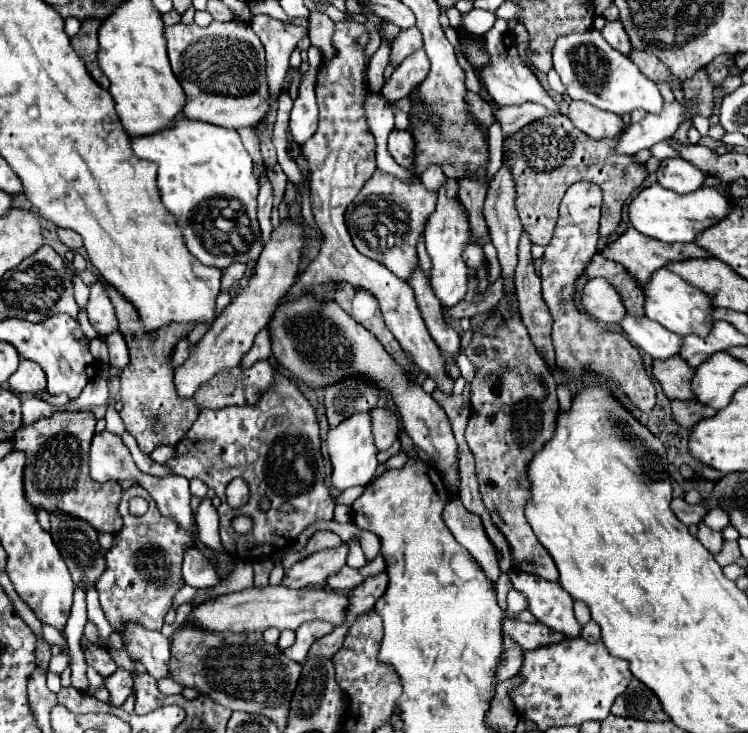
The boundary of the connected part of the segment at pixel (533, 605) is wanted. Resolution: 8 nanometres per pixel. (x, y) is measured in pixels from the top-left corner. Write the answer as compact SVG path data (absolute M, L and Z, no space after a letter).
M509 570L509 578L513 588L527 596L529 610L539 622L553 628L555 632L565 634L567 638L581 636L581 624L573 614L573 598L567 596L567 592L563 592L557 582L515 570Z

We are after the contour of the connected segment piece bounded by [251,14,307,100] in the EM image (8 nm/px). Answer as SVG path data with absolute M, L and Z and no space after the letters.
M255 16L251 20L255 34L261 38L263 48L267 52L267 78L269 78L269 92L271 100L279 94L283 86L283 78L289 68L289 56L295 50L297 42L307 34L301 26L291 26L279 22L271 16Z

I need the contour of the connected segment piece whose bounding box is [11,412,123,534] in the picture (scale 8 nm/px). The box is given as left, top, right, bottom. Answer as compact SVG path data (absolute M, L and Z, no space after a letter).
M55 412L33 424L23 424L13 432L13 450L25 452L23 490L35 510L59 512L87 520L97 532L115 534L123 528L117 512L123 489L118 484L99 484L89 476L89 444L95 434L95 418L89 412Z

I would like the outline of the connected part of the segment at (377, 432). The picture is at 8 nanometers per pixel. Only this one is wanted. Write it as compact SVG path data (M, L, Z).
M375 408L371 410L373 418L373 436L375 436L375 446L379 450L387 450L399 434L399 418L395 412L385 410L385 408Z

